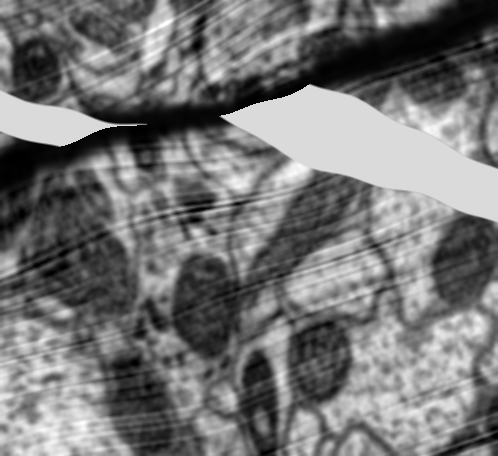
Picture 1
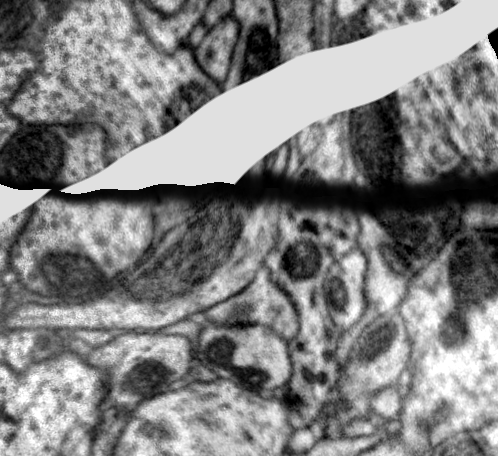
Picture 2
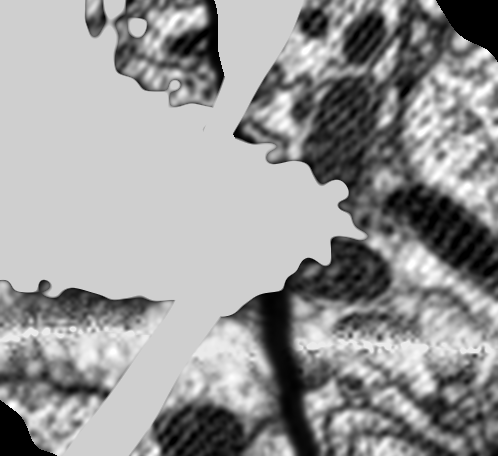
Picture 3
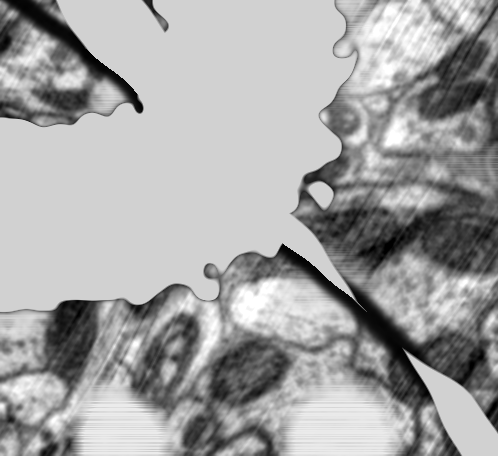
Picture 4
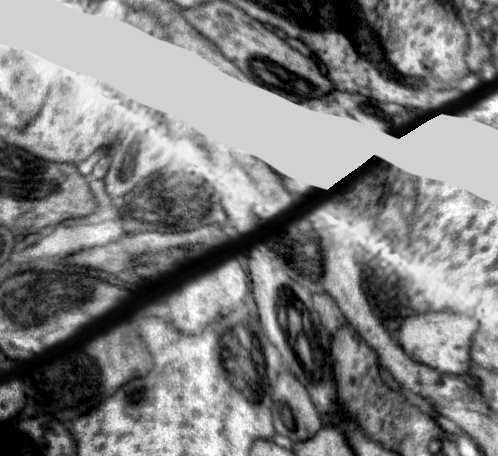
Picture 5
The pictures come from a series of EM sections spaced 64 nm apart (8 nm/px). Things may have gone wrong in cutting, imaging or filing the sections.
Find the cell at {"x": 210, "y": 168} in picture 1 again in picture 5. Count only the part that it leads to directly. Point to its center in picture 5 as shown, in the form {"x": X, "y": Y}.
{"x": 180, "y": 196}

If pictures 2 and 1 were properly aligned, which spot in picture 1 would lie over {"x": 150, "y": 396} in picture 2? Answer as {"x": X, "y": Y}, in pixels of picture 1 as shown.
{"x": 327, "y": 30}

